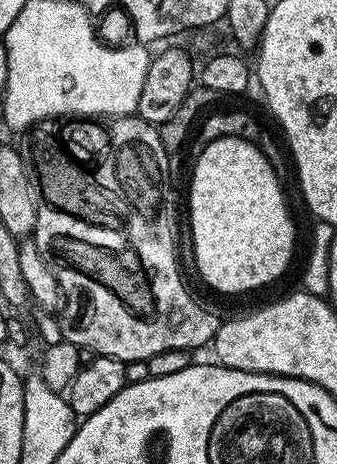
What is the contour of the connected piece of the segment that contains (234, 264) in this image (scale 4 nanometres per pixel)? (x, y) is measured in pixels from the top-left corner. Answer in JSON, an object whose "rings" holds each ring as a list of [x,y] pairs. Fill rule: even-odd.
{"rings":[[[234,136],[219,138],[213,142],[204,142],[204,151],[196,158],[192,166],[192,187],[188,190],[188,206],[192,209],[192,250],[196,253],[196,270],[204,277],[208,286],[213,286],[220,294],[244,294],[247,290],[256,290],[259,286],[268,286],[275,278],[280,278],[292,262],[292,249],[296,246],[296,226],[292,223],[292,214],[288,211],[288,202],[284,199],[284,190],[280,187],[280,178],[272,167],[272,162],[259,149],[257,143],[247,142]]]}

